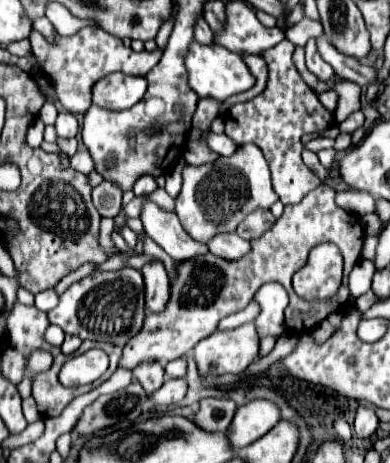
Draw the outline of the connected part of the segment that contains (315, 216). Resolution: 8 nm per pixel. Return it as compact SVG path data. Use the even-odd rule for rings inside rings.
M321 183L317 189L307 193L301 203L287 205L283 215L271 225L263 237L257 237L251 241L251 253L239 261L223 261L221 257L215 257L213 253L201 255L191 261L177 263L179 277L171 283L171 299L167 303L167 309L157 315L147 315L143 329L139 335L135 335L125 347L123 355L119 359L119 367L123 369L135 369L135 365L141 365L143 361L159 361L161 365L183 357L187 351L191 351L201 339L217 331L217 325L223 317L237 313L247 307L247 303L255 297L259 287L263 283L275 281L281 283L289 293L289 307L285 309L285 325L289 331L305 333L311 331L313 325L319 325L329 313L341 309L347 303L349 289L347 289L347 277L353 269L353 265L361 257L365 231L363 221L357 215L347 213L345 209L339 209L333 205L333 189L325 183ZM333 241L345 259L345 271L343 271L343 283L339 287L339 293L331 297L331 301L303 301L291 287L291 277L297 269L301 269L307 263L307 255L311 247Z

